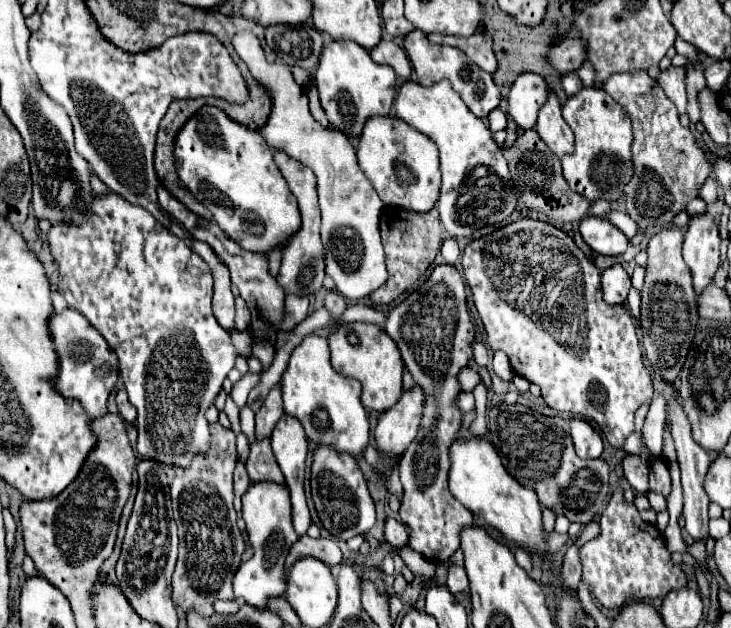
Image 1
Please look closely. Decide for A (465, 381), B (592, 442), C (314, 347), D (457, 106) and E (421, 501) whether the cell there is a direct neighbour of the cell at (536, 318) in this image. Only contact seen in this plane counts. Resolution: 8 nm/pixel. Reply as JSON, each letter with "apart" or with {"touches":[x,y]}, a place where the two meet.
{"A":"apart","B":{"touches":[597,429]},"C":"apart","D":{"touches":[503,224]},"E":{"touches":[466,286]}}

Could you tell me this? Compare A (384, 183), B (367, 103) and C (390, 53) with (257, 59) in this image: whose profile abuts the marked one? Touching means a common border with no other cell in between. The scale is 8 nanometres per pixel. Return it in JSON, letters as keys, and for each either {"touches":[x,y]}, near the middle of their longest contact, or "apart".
{"A":{"touches":[367,178]},"B":{"touches":[342,132]},"C":"apart"}

